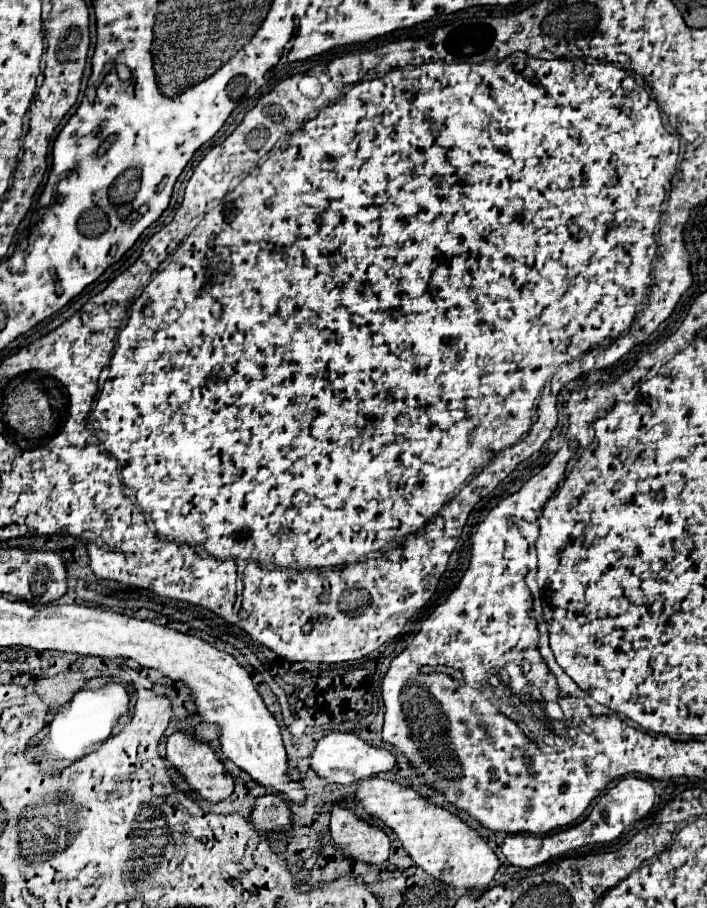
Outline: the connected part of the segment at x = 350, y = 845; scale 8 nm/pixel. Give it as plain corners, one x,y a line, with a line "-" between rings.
334,805
330,835
342,855
366,865
382,865
390,853
390,841
378,827
370,827
354,813

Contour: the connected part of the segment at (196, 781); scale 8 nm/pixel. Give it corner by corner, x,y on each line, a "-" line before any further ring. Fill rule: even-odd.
174,733
166,741
166,759
184,777
184,781
190,785
190,789
196,795
200,795
202,799
206,799
208,803
214,805
214,803
220,803
226,797
230,797
230,793
234,789
234,781
232,781
230,773
226,773
220,759
214,755
214,751
206,743
194,741
186,733

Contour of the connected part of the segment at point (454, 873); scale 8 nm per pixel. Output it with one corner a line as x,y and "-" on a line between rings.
376,777
362,779
360,783
356,783
354,803
386,827
390,827
402,841
404,851
416,863
416,867
442,881
444,885
466,891
480,891
490,885
494,873
500,867
494,851
474,829
470,829
454,813
428,803
410,787
402,787
394,781

